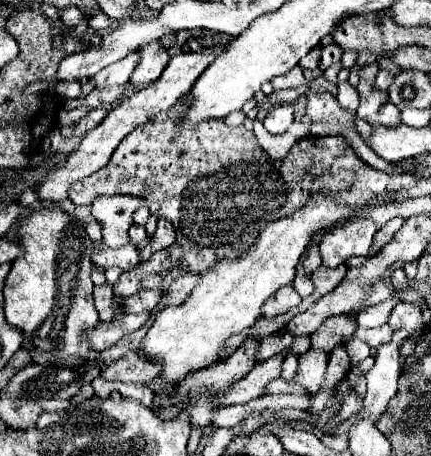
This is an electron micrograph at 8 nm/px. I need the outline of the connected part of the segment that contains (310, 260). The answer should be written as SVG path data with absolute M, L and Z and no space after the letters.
M317 231L317 233L313 235L313 241L311 241L309 249L307 249L305 257L303 257L303 269L305 269L305 275L311 275L311 273L321 265L321 257L317 255L317 247L319 246L322 236L321 231Z

